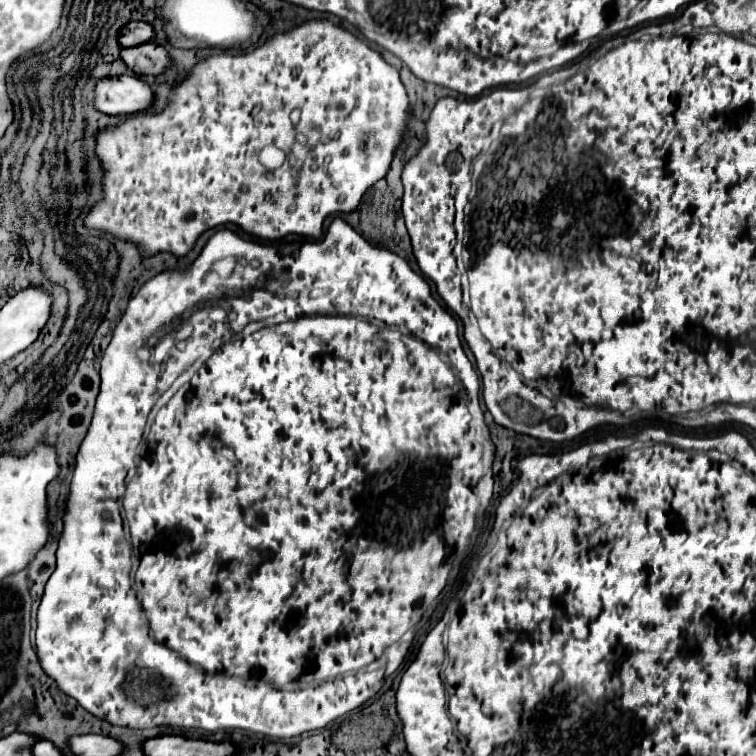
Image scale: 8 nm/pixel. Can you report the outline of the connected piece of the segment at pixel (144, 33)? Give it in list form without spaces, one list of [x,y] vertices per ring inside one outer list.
[[[127,23],[121,29],[119,43],[123,47],[137,47],[141,43],[147,43],[155,37],[155,29],[149,23]]]

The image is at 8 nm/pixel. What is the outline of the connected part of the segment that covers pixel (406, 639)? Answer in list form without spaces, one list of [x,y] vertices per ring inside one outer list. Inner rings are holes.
[[[335,217],[335,219],[333,219],[333,221],[331,221],[331,225],[329,225],[329,229],[327,229],[327,233],[325,233],[325,235],[323,235],[323,237],[321,237],[321,239],[315,239],[315,241],[305,241],[305,243],[303,243],[303,241],[275,241],[275,243],[259,243],[259,241],[253,241],[253,239],[245,239],[245,237],[241,237],[241,235],[239,235],[239,233],[235,233],[235,231],[231,231],[231,229],[221,229],[221,231],[217,231],[217,233],[215,233],[215,235],[213,235],[213,237],[211,237],[211,239],[209,239],[209,241],[207,241],[207,243],[205,243],[205,247],[203,247],[203,251],[201,251],[201,253],[199,253],[199,257],[197,257],[197,259],[195,259],[195,261],[193,261],[193,263],[191,263],[191,265],[189,265],[189,267],[187,267],[187,269],[173,269],[173,271],[163,271],[163,273],[159,273],[159,275],[155,275],[155,277],[153,277],[153,279],[149,279],[149,281],[147,281],[147,283],[145,283],[145,287],[141,287],[141,289],[139,289],[139,293],[137,293],[137,295],[135,295],[135,297],[133,297],[133,299],[131,299],[131,301],[129,301],[129,305],[127,305],[127,309],[125,309],[125,313],[123,313],[123,317],[121,317],[121,321],[119,321],[119,323],[117,323],[117,327],[115,327],[115,331],[113,331],[113,339],[111,339],[111,343],[109,343],[109,347],[107,347],[107,349],[105,349],[105,355],[103,355],[103,359],[101,359],[101,391],[99,391],[99,395],[97,395],[97,403],[95,403],[95,415],[93,415],[93,421],[91,421],[91,425],[89,425],[89,431],[87,431],[87,435],[85,435],[85,439],[83,439],[83,443],[81,443],[81,447],[79,447],[79,453],[77,453],[77,465],[75,465],[75,473],[73,473],[73,481],[71,481],[71,493],[69,493],[69,499],[67,499],[67,507],[65,507],[65,515],[63,515],[63,531],[61,531],[61,537],[59,537],[59,547],[57,547],[57,569],[55,569],[55,571],[53,571],[53,575],[51,575],[51,577],[49,577],[49,581],[47,581],[47,587],[45,587],[45,595],[43,595],[43,599],[41,599],[41,605],[39,605],[39,613],[37,613],[37,655],[39,655],[39,661],[41,661],[41,667],[43,667],[43,671],[45,671],[45,673],[47,673],[47,675],[49,675],[49,677],[51,677],[51,679],[55,679],[55,681],[57,681],[57,685],[59,685],[59,689],[61,689],[61,691],[63,691],[63,693],[67,693],[67,695],[69,695],[69,697],[73,697],[73,699],[75,699],[75,701],[77,701],[77,703],[79,703],[79,705],[81,705],[81,707],[83,707],[83,709],[87,709],[87,711],[89,711],[89,713],[91,713],[91,715],[95,715],[95,717],[99,717],[99,719],[103,719],[103,721],[107,721],[107,723],[111,723],[111,725],[119,725],[119,727],[131,727],[131,729],[149,729],[149,727],[159,727],[159,725],[169,725],[169,727],[185,727],[185,729],[205,729],[205,731],[219,731],[219,729],[247,729],[247,731],[253,731],[253,733],[263,733],[263,735],[267,735],[267,737],[295,737],[295,735],[301,735],[301,733],[309,733],[309,732],[312,732],[312,731],[317,731],[317,730],[320,730],[320,729],[324,729],[324,728],[323,728],[323,727],[324,727],[324,726],[325,726],[325,727],[327,727],[327,725],[329,725],[329,723],[331,723],[331,721],[335,721],[335,719],[339,719],[339,717],[341,717],[341,715],[345,715],[345,713],[349,713],[349,711],[353,711],[353,709],[357,709],[357,707],[361,707],[361,703],[365,703],[365,701],[367,701],[367,699],[371,699],[371,697],[373,697],[373,695],[375,695],[375,693],[377,693],[377,691],[379,691],[379,689],[381,689],[381,687],[383,687],[383,683],[385,683],[385,679],[387,679],[387,677],[389,677],[389,675],[391,675],[391,673],[393,673],[393,671],[397,671],[397,669],[398,669],[398,668],[399,668],[399,667],[400,667],[400,666],[401,666],[401,665],[402,665],[402,664],[403,664],[403,662],[404,662],[404,661],[405,661],[405,657],[406,657],[406,656],[407,656],[407,653],[408,653],[408,651],[409,651],[409,648],[410,648],[410,646],[411,646],[411,645],[412,645],[412,642],[413,642],[413,639],[414,639],[414,637],[415,637],[415,634],[416,634],[416,630],[415,630],[415,626],[416,626],[416,625],[417,625],[417,624],[420,624],[420,623],[422,623],[422,624],[424,624],[424,623],[426,623],[426,622],[427,622],[427,621],[428,621],[428,620],[429,620],[429,619],[430,619],[430,617],[431,617],[431,616],[432,616],[432,614],[433,614],[433,613],[434,613],[434,611],[435,611],[435,609],[436,609],[436,606],[437,606],[437,597],[438,597],[438,596],[439,596],[439,595],[440,595],[440,593],[441,593],[441,592],[442,592],[442,591],[443,591],[443,589],[444,589],[444,588],[445,588],[445,586],[446,586],[446,585],[447,585],[447,581],[448,581],[448,576],[449,576],[449,573],[450,573],[450,569],[451,569],[451,567],[449,567],[449,565],[451,565],[451,561],[449,561],[449,555],[451,555],[451,551],[455,551],[455,549],[461,549],[461,548],[457,548],[457,547],[456,547],[456,545],[466,545],[466,554],[467,554],[467,553],[469,553],[469,550],[470,550],[470,549],[471,549],[471,548],[470,548],[470,547],[472,547],[472,546],[474,546],[474,543],[475,543],[475,542],[474,542],[474,541],[475,541],[475,540],[476,540],[476,538],[477,538],[477,537],[478,537],[478,535],[479,535],[479,534],[480,534],[480,532],[481,532],[481,528],[482,528],[482,525],[483,525],[483,520],[485,520],[485,512],[486,512],[486,510],[487,510],[487,508],[488,508],[488,507],[489,507],[489,505],[490,505],[490,501],[491,501],[491,495],[493,495],[493,471],[491,471],[491,463],[493,463],[493,457],[495,457],[495,445],[493,445],[493,441],[491,441],[491,437],[489,437],[489,429],[487,429],[487,425],[485,425],[485,421],[483,421],[483,413],[481,413],[481,409],[479,409],[479,401],[477,401],[477,400],[479,400],[479,393],[480,393],[480,378],[479,378],[479,377],[477,377],[477,373],[475,373],[475,369],[473,369],[473,365],[471,365],[471,361],[469,361],[469,359],[468,359],[468,357],[467,357],[467,355],[465,355],[465,351],[463,351],[463,345],[461,345],[461,339],[459,339],[459,325],[457,325],[457,321],[455,321],[455,317],[453,317],[453,315],[451,315],[451,313],[449,313],[449,311],[447,311],[447,309],[445,309],[445,307],[441,307],[441,305],[439,305],[439,301],[435,301],[435,299],[433,299],[433,295],[431,295],[431,289],[429,289],[429,285],[427,285],[427,281],[425,281],[425,279],[423,279],[423,277],[421,277],[421,275],[417,275],[417,273],[415,273],[415,271],[413,271],[413,269],[411,269],[411,267],[409,267],[409,263],[407,263],[407,261],[405,261],[405,259],[403,259],[403,257],[399,257],[399,255],[397,255],[397,253],[393,253],[393,251],[389,251],[389,249],[383,249],[383,247],[377,247],[377,245],[371,245],[371,243],[369,243],[369,241],[367,241],[367,239],[365,239],[365,237],[363,237],[363,235],[359,235],[359,233],[357,233],[357,231],[355,231],[355,229],[353,229],[353,227],[351,227],[351,225],[349,225],[349,223],[347,223],[347,221],[343,221],[343,219],[341,219],[341,217]],[[223,257],[243,257],[243,259],[245,259],[245,265],[237,265],[237,267],[214,267],[214,269],[213,269],[213,263],[215,263],[215,261],[217,261],[217,259],[223,259]],[[227,289],[241,289],[241,293],[243,293],[243,291],[255,291],[255,289],[265,289],[265,291],[269,291],[269,310],[268,310],[268,312],[266,312],[266,311],[265,311],[265,310],[264,310],[264,308],[263,308],[263,315],[259,315],[259,319],[249,319],[249,323],[250,323],[250,322],[253,322],[253,321],[261,321],[261,320],[266,320],[266,319],[269,319],[269,318],[277,318],[277,323],[275,323],[275,325],[269,325],[269,327],[263,327],[263,329],[259,329],[259,331],[255,331],[255,333],[253,333],[253,335],[247,335],[247,337],[243,337],[243,339],[241,339],[241,341],[227,341],[227,343],[223,343],[223,345],[221,345],[221,346],[220,346],[220,347],[219,347],[219,348],[218,348],[218,349],[217,349],[217,350],[215,350],[215,351],[214,351],[214,353],[213,353],[213,355],[211,355],[211,357],[209,357],[209,359],[207,359],[207,361],[205,361],[205,363],[203,363],[203,365],[201,365],[201,369],[199,369],[199,371],[197,371],[197,373],[195,373],[195,375],[193,375],[193,377],[191,377],[191,381],[189,381],[189,382],[186,382],[186,383],[185,383],[185,384],[184,384],[184,385],[183,385],[183,386],[182,386],[182,387],[181,387],[181,388],[180,388],[180,389],[179,389],[179,390],[178,390],[178,391],[177,391],[177,392],[176,392],[176,393],[175,393],[175,395],[173,395],[173,397],[171,397],[171,399],[169,399],[169,403],[167,403],[167,404],[159,404],[159,403],[158,403],[158,399],[159,399],[159,397],[160,397],[160,396],[161,396],[161,395],[162,395],[162,394],[163,394],[163,393],[164,393],[164,392],[165,392],[165,391],[166,391],[166,390],[168,390],[168,389],[169,389],[169,388],[170,388],[170,387],[171,387],[171,385],[172,385],[172,384],[173,384],[173,383],[174,383],[174,382],[175,382],[175,381],[176,381],[176,379],[177,379],[177,378],[178,378],[178,377],[180,377],[180,376],[181,376],[181,375],[182,375],[182,374],[184,374],[184,373],[185,373],[185,372],[186,372],[186,360],[190,360],[190,352],[191,352],[191,351],[190,351],[190,347],[189,347],[189,346],[188,346],[188,345],[177,345],[177,343],[178,343],[178,342],[179,342],[179,341],[183,341],[183,340],[187,340],[187,339],[189,339],[189,338],[190,338],[190,337],[191,337],[191,334],[192,334],[192,331],[193,331],[193,329],[192,329],[192,328],[181,328],[181,329],[178,329],[178,331],[177,331],[177,332],[176,332],[176,333],[175,333],[175,331],[174,331],[174,332],[171,332],[171,333],[169,333],[169,334],[168,334],[168,335],[166,335],[166,336],[165,336],[165,337],[164,337],[164,338],[162,338],[162,339],[161,339],[161,340],[160,340],[160,341],[159,341],[159,345],[163,345],[163,344],[164,344],[164,345],[173,345],[173,347],[172,347],[172,348],[171,348],[171,350],[170,350],[170,351],[169,351],[169,355],[168,355],[168,360],[165,360],[165,361],[163,361],[163,362],[162,362],[162,363],[160,363],[160,364],[159,364],[159,363],[156,363],[156,362],[155,362],[155,361],[154,361],[154,360],[153,360],[153,352],[152,352],[152,350],[151,350],[151,351],[150,351],[150,348],[149,348],[149,347],[147,347],[147,346],[146,346],[146,345],[145,345],[145,341],[147,341],[147,339],[149,339],[149,335],[151,335],[151,333],[153,333],[153,331],[157,331],[157,329],[159,329],[159,327],[163,327],[163,325],[167,325],[167,323],[169,323],[169,321],[171,321],[171,319],[173,319],[173,317],[179,317],[179,315],[181,315],[181,313],[185,313],[185,311],[187,311],[187,309],[192,309],[192,308],[194,308],[194,307],[195,307],[195,306],[196,306],[196,305],[197,305],[197,304],[198,304],[198,303],[200,303],[200,302],[202,302],[202,301],[209,301],[209,300],[213,300],[213,299],[219,299],[219,297],[223,297],[223,293],[225,293],[225,291],[227,291]],[[335,313],[365,313],[365,319],[361,319],[361,317],[351,317],[351,315],[335,315]],[[141,450],[144,450],[144,451],[145,451],[145,453],[143,453],[143,455],[139,455],[139,452],[140,452],[140,451],[141,451]],[[237,681],[243,681],[243,683],[257,683],[257,687],[237,687]],[[293,683],[301,683],[301,685],[311,685],[311,683],[317,683],[317,685],[319,685],[319,687],[289,687],[289,685],[293,685]]]

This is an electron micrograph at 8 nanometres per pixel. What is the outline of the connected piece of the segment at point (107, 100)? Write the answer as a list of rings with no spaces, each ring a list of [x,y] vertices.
[[[109,77],[95,87],[95,107],[107,115],[131,115],[149,111],[155,103],[155,91],[139,77]]]

